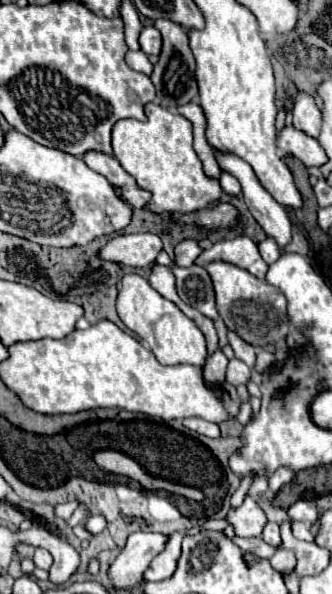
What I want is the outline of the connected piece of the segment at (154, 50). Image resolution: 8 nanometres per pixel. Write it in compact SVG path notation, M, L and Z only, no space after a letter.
M154 26L142 28L138 42L140 42L142 52L146 52L146 54L160 54L162 40L160 40L160 34L158 34L158 30Z

